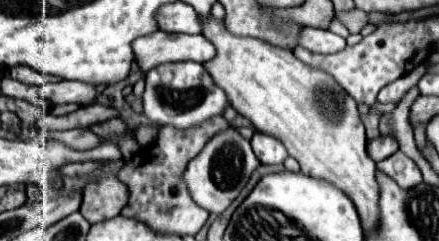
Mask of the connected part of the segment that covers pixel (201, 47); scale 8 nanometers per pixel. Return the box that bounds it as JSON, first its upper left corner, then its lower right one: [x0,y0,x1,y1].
[132,30,216,72]

